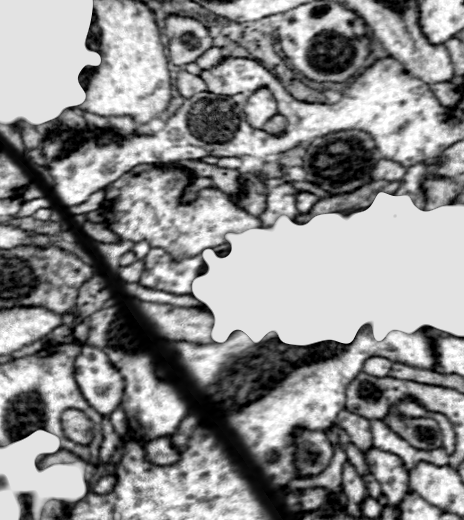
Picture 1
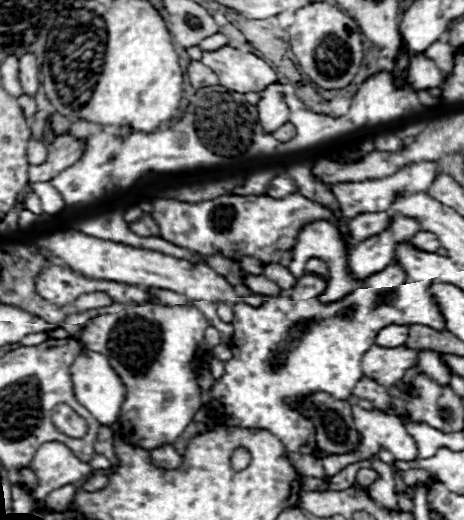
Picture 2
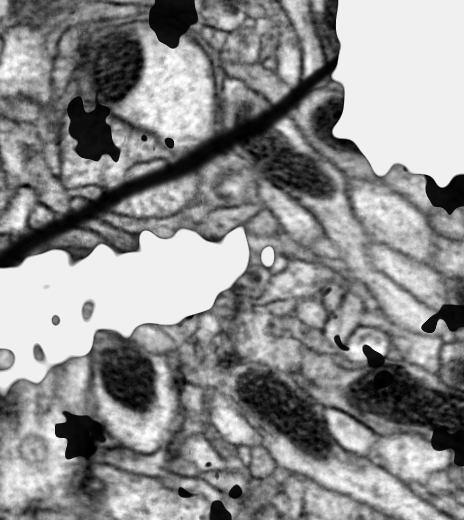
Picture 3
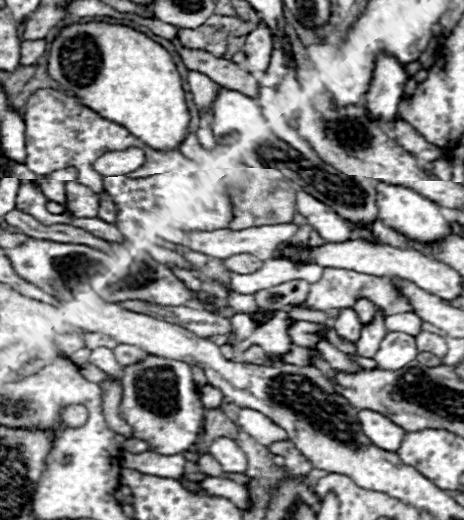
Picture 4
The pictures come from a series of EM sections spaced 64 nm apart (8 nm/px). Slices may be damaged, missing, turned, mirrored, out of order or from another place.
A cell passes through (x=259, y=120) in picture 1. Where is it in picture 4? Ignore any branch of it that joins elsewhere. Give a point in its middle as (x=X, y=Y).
(x=259, y=46)

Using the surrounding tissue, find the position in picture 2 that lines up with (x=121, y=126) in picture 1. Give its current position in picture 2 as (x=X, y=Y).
(x=125, y=133)

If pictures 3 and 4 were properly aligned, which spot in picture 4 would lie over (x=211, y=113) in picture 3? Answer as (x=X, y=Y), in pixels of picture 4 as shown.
(x=178, y=104)

